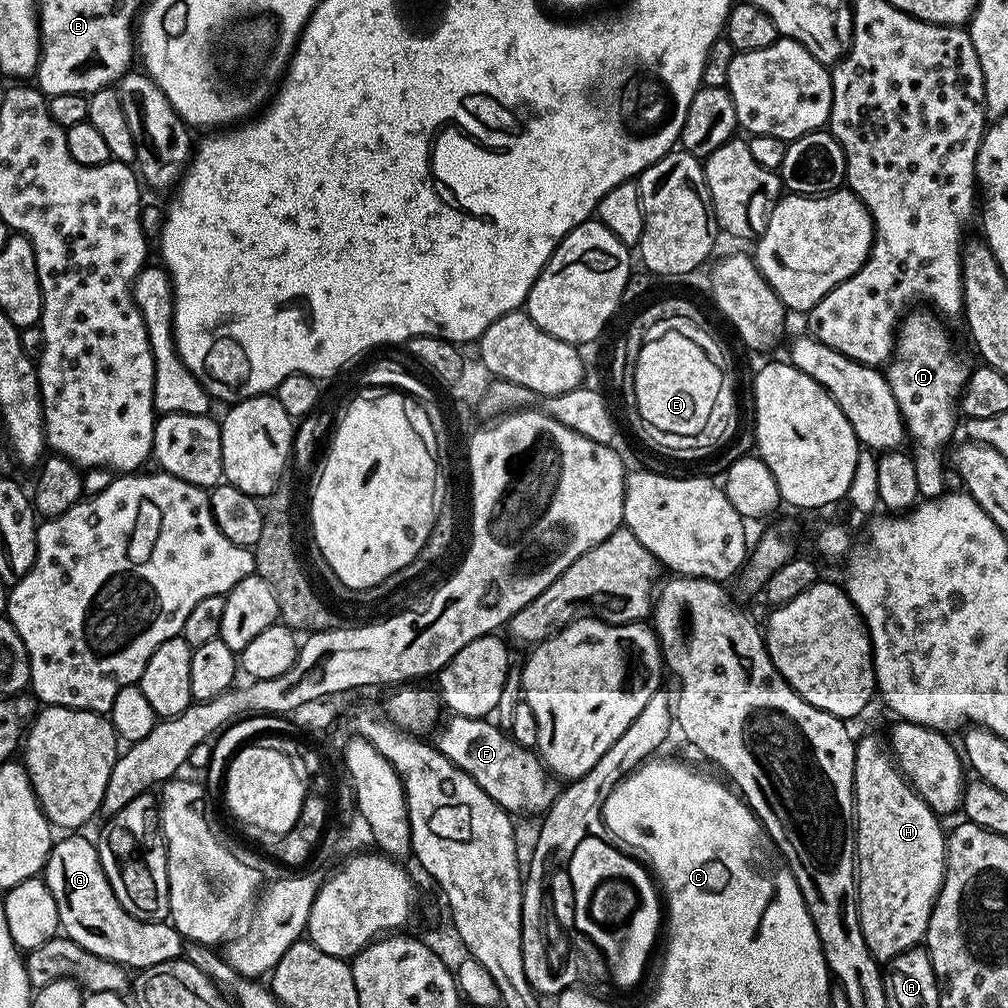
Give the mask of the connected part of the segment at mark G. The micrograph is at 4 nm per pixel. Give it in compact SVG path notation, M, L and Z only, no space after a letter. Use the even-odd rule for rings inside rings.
M64 834L55 841L44 863L42 879L54 894L63 935L82 950L106 958L125 970L153 968L162 962L181 959L185 941L177 928L163 920L134 918L114 898L114 890L103 872L97 845L84 834Z

